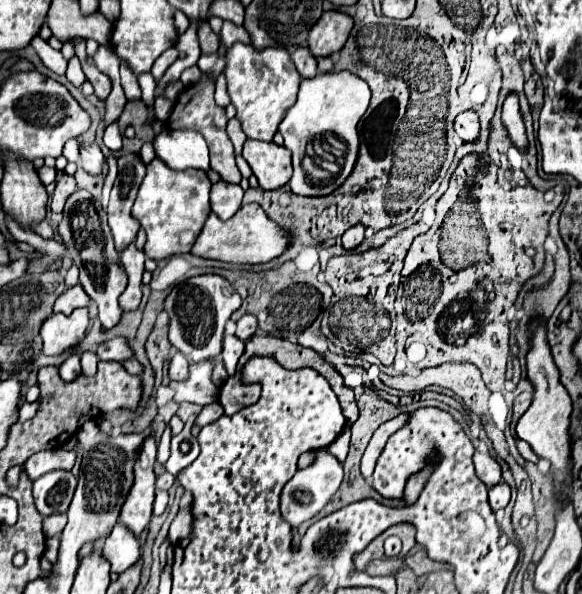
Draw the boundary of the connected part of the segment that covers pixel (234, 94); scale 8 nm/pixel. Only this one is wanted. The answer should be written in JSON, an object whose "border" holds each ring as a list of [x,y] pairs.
{"border":[[[236,43],[232,49],[228,49],[226,59],[228,95],[238,111],[236,119],[242,123],[242,129],[250,139],[272,141],[288,107],[292,107],[296,101],[298,87],[302,81],[292,67],[292,59],[288,59],[288,51],[282,47],[256,51],[252,45]]]}

